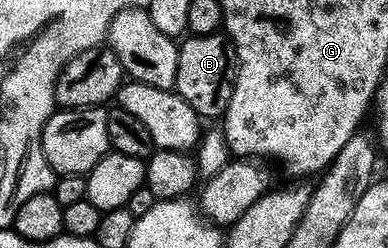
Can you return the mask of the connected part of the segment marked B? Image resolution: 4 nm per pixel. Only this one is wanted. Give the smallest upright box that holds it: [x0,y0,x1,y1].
[173,31,238,118]

